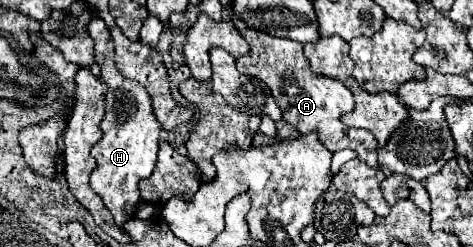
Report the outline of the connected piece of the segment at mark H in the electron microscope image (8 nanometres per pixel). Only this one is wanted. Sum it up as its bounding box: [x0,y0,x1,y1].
[89,16,161,228]

